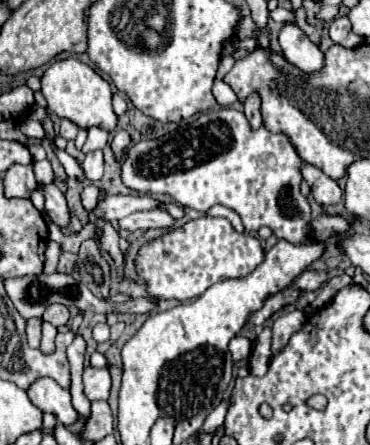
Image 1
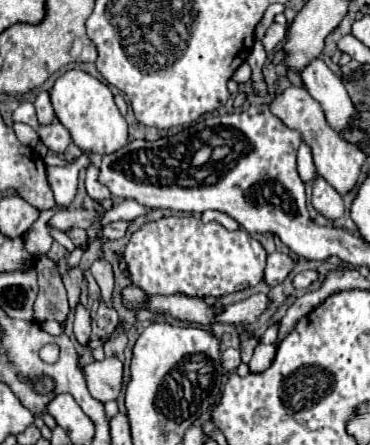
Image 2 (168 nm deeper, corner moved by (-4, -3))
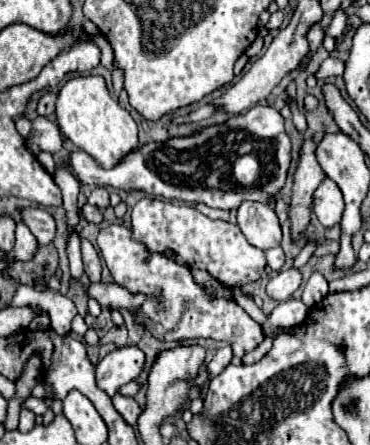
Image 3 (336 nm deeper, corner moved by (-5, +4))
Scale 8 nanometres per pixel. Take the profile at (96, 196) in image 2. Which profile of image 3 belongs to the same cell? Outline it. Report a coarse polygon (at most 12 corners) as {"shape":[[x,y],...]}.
{"shape":[[97,186],[89,196],[89,204],[97,208],[109,206],[109,192]]}

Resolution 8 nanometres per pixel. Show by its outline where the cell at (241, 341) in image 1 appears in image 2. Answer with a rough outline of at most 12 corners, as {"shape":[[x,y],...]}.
{"shape":[[226,349],[222,353],[224,371],[240,365],[240,351]]}

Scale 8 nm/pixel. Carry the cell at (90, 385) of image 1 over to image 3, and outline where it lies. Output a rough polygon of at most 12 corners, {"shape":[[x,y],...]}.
{"shape":[[137,346],[109,352],[95,364],[101,390],[115,396],[137,378],[145,354]]}

